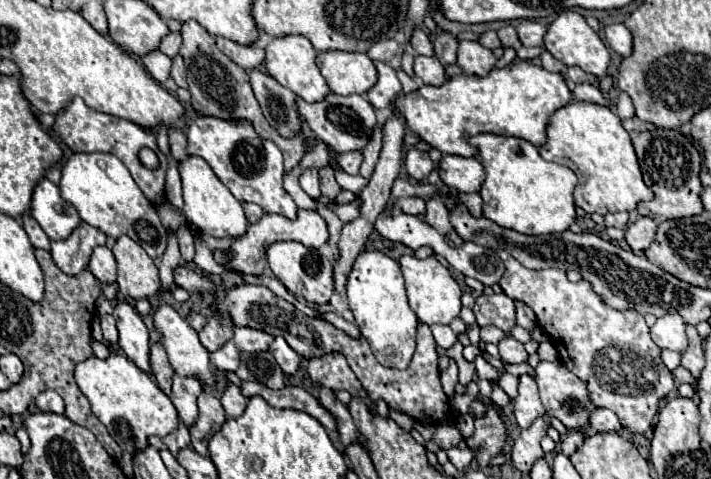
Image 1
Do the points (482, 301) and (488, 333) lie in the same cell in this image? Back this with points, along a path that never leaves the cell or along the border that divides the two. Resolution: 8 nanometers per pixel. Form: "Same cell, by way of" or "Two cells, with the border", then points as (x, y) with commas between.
Two cells, with the border (481, 327), (492, 325), (496, 326), (496, 328), (499, 328), (500, 330), (503, 330), (505, 333)

